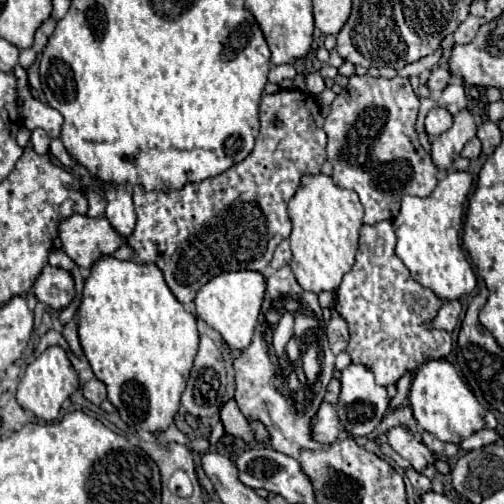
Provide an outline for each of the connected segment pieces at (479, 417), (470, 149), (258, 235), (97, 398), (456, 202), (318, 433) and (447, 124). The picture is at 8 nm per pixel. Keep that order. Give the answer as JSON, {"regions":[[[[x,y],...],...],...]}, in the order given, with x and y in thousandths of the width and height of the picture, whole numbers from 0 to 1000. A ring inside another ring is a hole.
{"regions":[[[[855,714],[839,722],[815,758],[812,798],[827,841],[835,841],[847,857],[855,857],[875,877],[911,881],[927,865],[962,849],[962,810],[946,798],[938,778],[919,762],[907,734],[887,714]]],[[[935,274],[935,278],[923,286],[919,302],[915,302],[915,310],[927,313],[927,317],[946,313],[950,306],[954,306],[954,282],[950,282],[950,274]]],[[[593,175],[522,187],[514,234],[518,258],[506,274],[506,294],[450,341],[367,365],[343,381],[264,373],[272,448],[252,472],[252,484],[268,492],[264,516],[276,524],[308,520],[323,536],[331,567],[363,603],[383,599],[391,575],[435,540],[522,540],[550,484],[577,464],[569,401],[597,369],[597,349],[637,341],[649,270],[633,202],[617,187]],[[331,480],[359,480],[359,496],[327,520],[319,500],[327,500]]],[[[192,750],[177,754],[169,766],[165,766],[165,786],[173,794],[181,794],[185,802],[200,802],[208,790],[212,790],[212,774],[208,774],[208,762]]],[[[891,341],[867,361],[863,377],[843,389],[804,389],[796,397],[796,417],[780,433],[788,464],[788,512],[808,528],[819,556],[851,571],[875,595],[907,595],[935,583],[946,567],[942,540],[911,484],[911,460],[919,448],[919,409],[935,373],[935,345]]],[[[637,798],[625,829],[621,829],[621,849],[617,849],[617,869],[637,877],[637,881],[657,881],[669,873],[673,865],[673,829],[669,829],[669,813],[661,802]]],[[[871,210],[851,218],[843,234],[843,258],[851,270],[879,266],[887,254],[895,254],[895,246],[899,246],[899,230],[883,214],[871,214]]]]}

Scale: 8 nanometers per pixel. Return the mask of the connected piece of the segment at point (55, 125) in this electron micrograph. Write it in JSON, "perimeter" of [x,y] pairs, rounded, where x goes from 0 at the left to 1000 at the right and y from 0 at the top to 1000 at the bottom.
{"perimeter":[[[34,131],[26,147],[38,159],[38,226],[46,234],[46,246],[58,258],[85,254],[97,274],[117,274],[125,230],[97,206],[85,206],[81,198],[62,190],[54,167],[54,143],[42,131]]]}

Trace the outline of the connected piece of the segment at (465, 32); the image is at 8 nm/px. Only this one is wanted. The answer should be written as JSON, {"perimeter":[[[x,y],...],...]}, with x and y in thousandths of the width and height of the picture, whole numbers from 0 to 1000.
{"perimeter":[[[927,32],[927,40],[899,63],[899,75],[903,75],[903,87],[931,87],[938,75],[942,75],[942,67],[946,67],[946,60],[950,60],[950,52],[954,52],[954,36],[946,36],[946,32]]]}

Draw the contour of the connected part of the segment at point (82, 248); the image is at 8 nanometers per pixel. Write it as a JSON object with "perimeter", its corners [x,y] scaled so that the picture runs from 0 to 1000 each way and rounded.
{"perimeter":[[[149,425],[117,444],[117,468],[133,508],[165,532],[181,532],[204,504],[224,504],[248,484],[208,429],[181,433]]]}

